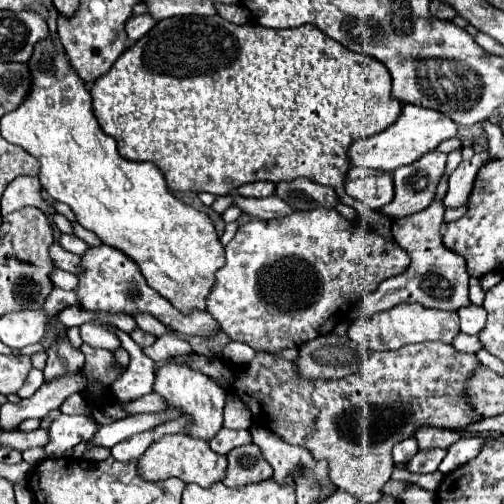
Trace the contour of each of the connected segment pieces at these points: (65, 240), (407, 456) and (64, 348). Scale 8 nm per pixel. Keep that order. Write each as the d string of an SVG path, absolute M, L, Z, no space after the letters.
M62 234L60 236L60 246L68 252L74 252L74 254L84 254L88 250L88 244L82 242L78 236L72 236L72 234Z
M406 438L402 442L398 442L392 450L392 458L396 464L406 464L412 460L412 456L418 452L418 444L414 442L414 438Z
M60 338L50 344L46 350L48 364L44 368L44 378L60 378L62 374L72 374L74 370L80 370L84 366L82 352L70 344L68 338Z

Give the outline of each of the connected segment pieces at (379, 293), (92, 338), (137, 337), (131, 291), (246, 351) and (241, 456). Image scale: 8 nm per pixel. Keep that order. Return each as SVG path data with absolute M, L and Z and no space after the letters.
M444 198L432 202L428 210L422 210L418 214L400 218L392 226L392 236L398 246L402 246L410 256L410 266L392 278L386 278L374 294L368 294L366 300L356 310L356 316L370 316L374 312L388 310L400 302L418 302L424 308L436 308L436 310L452 310L458 312L462 306L470 304L468 298L468 282L470 276L466 272L466 264L462 262L462 256L446 250L442 246L442 224L444 224Z
M94 322L82 324L80 336L86 344L90 344L94 348L104 348L104 350L110 350L110 352L116 352L120 348L120 338L116 336L116 332L108 330L106 326L98 326Z
M136 328L134 332L130 332L130 338L132 338L140 348L144 348L144 346L152 346L152 344L156 342L156 336L154 336L154 334L148 334L148 332L140 330L140 328Z
M102 244L100 248L90 248L82 256L82 266L84 272L80 274L80 286L76 288L76 294L82 300L82 308L86 310L102 310L102 312L124 312L124 314L134 314L134 312L150 312L154 314L164 326L186 334L186 336L200 336L200 338L212 338L220 334L220 324L206 312L194 312L190 316L184 316L180 310L176 310L166 298L162 298L156 290L152 290L146 280L142 278L138 266L130 262L122 252Z
M228 342L224 346L224 358L230 364L248 364L254 358L254 350L250 346L246 346L244 342Z
M254 444L240 446L238 450L232 450L226 458L228 458L228 470L222 482L230 488L240 488L272 478L270 464L262 458L258 446Z

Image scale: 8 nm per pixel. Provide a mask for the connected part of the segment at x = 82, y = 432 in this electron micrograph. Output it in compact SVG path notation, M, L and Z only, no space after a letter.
M60 416L50 426L50 442L46 446L48 458L60 458L68 448L90 440L98 432L98 424L86 416Z

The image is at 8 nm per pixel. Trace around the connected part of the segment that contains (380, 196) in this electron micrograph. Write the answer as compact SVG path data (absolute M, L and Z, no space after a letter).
M392 174L366 176L366 178L358 178L354 182L346 182L344 190L352 198L364 202L368 208L378 210L380 206L388 204L394 198L394 178L392 178Z

